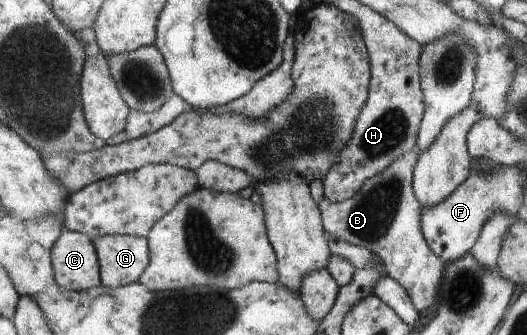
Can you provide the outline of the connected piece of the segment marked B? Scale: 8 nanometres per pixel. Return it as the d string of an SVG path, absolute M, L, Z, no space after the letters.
M417 149L404 152L378 175L364 181L350 199L331 202L323 197L317 208L326 235L371 251L381 262L386 275L406 292L412 307L422 313L436 303L445 267L428 249L419 228L421 205L411 190L413 167L418 156Z

